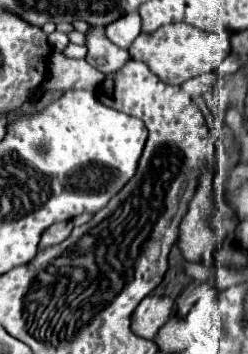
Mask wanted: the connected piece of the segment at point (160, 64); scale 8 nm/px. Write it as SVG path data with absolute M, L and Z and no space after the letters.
M177 23L161 27L155 31L155 35L139 35L131 43L129 55L131 59L145 63L163 83L181 85L191 77L215 71L223 63L223 59L229 55L229 35L207 33L195 27L187 27L185 23Z

